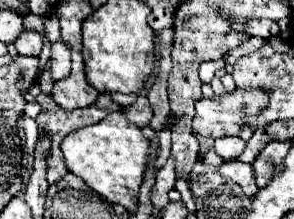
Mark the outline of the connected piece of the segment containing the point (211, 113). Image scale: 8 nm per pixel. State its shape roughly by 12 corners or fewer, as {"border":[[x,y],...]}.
{"border":[[264,91],[224,93],[196,103],[192,131],[238,135],[244,115],[268,103]]}

